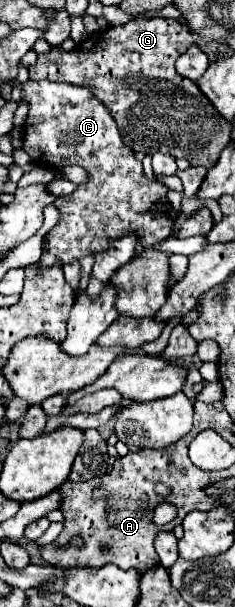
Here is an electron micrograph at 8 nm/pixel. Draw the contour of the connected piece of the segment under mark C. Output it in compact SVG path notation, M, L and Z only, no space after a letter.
M28 79L26 83L22 83L22 101L28 105L28 117L26 117L24 127L22 127L24 151L32 157L32 161L40 167L48 167L54 171L62 171L66 165L80 165L90 173L88 183L78 185L78 189L72 195L58 197L54 201L54 205L60 211L60 221L48 233L48 251L40 257L40 261L38 261L40 267L48 269L54 263L66 265L66 263L72 263L74 259L88 255L88 253L104 251L108 239L122 237L130 231L134 231L138 235L138 241L142 247L152 245L156 241L164 241L170 237L170 233L174 231L174 223L168 217L152 217L148 213L150 209L154 209L154 203L160 197L166 197L168 187L162 185L160 181L148 181L144 177L142 163L124 145L110 109L106 109L106 105L102 105L102 101L98 101L90 93L90 89L82 89L80 85L52 83L46 79L42 79L42 81L30 81Z

